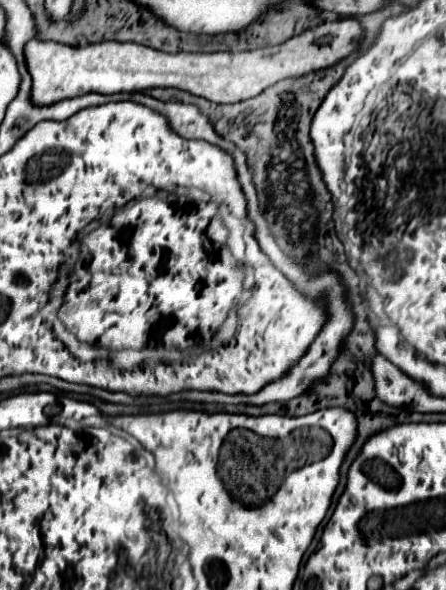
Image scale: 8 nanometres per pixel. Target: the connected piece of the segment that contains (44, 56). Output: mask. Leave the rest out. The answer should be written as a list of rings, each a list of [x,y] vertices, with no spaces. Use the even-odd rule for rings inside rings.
[[[355,19],[325,21],[275,47],[243,53],[163,53],[137,43],[103,41],[85,47],[69,47],[55,41],[27,41],[23,47],[27,71],[33,77],[31,103],[53,105],[85,93],[145,91],[153,87],[175,87],[213,103],[239,103],[259,95],[283,77],[297,77],[325,69],[357,49],[361,27]],[[327,39],[327,41],[323,41]]]

